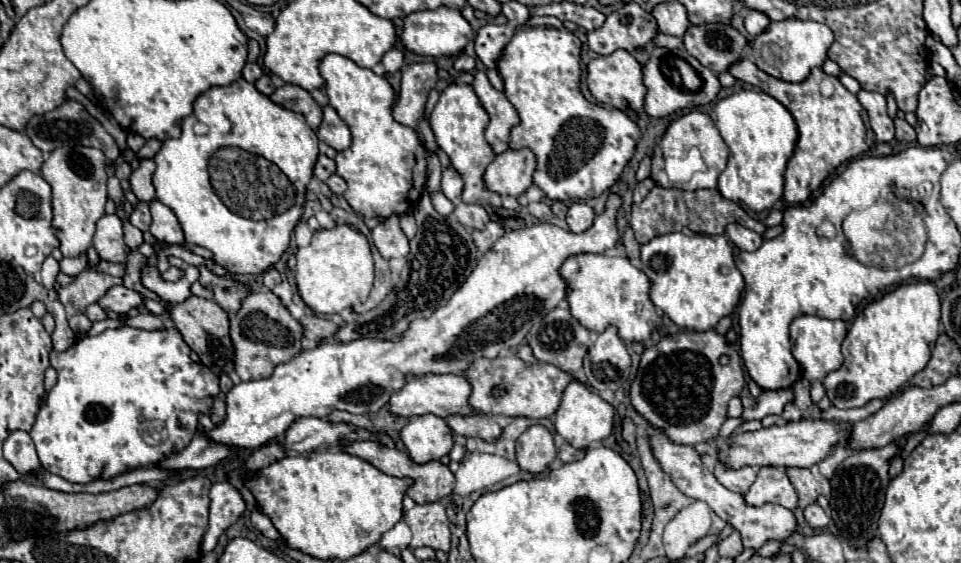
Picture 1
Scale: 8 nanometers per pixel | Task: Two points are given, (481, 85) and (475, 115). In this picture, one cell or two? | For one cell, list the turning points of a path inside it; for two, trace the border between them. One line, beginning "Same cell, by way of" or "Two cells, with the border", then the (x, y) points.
Two cells, with the border (472, 86), (477, 98), (481, 101), (482, 107), (485, 108), (489, 115), (489, 125), (484, 135), (485, 140), (487, 140), (496, 155)

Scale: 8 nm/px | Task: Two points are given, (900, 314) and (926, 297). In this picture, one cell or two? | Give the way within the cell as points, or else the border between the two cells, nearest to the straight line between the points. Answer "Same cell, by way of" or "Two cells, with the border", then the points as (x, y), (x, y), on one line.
Same cell, by way of (918, 312)

